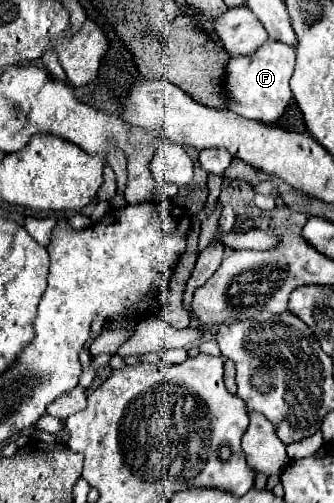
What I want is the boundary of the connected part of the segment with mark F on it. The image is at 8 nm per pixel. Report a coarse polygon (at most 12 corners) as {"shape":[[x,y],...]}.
{"shape":[[294,48],[230,56],[226,108],[276,122],[290,106]]}

